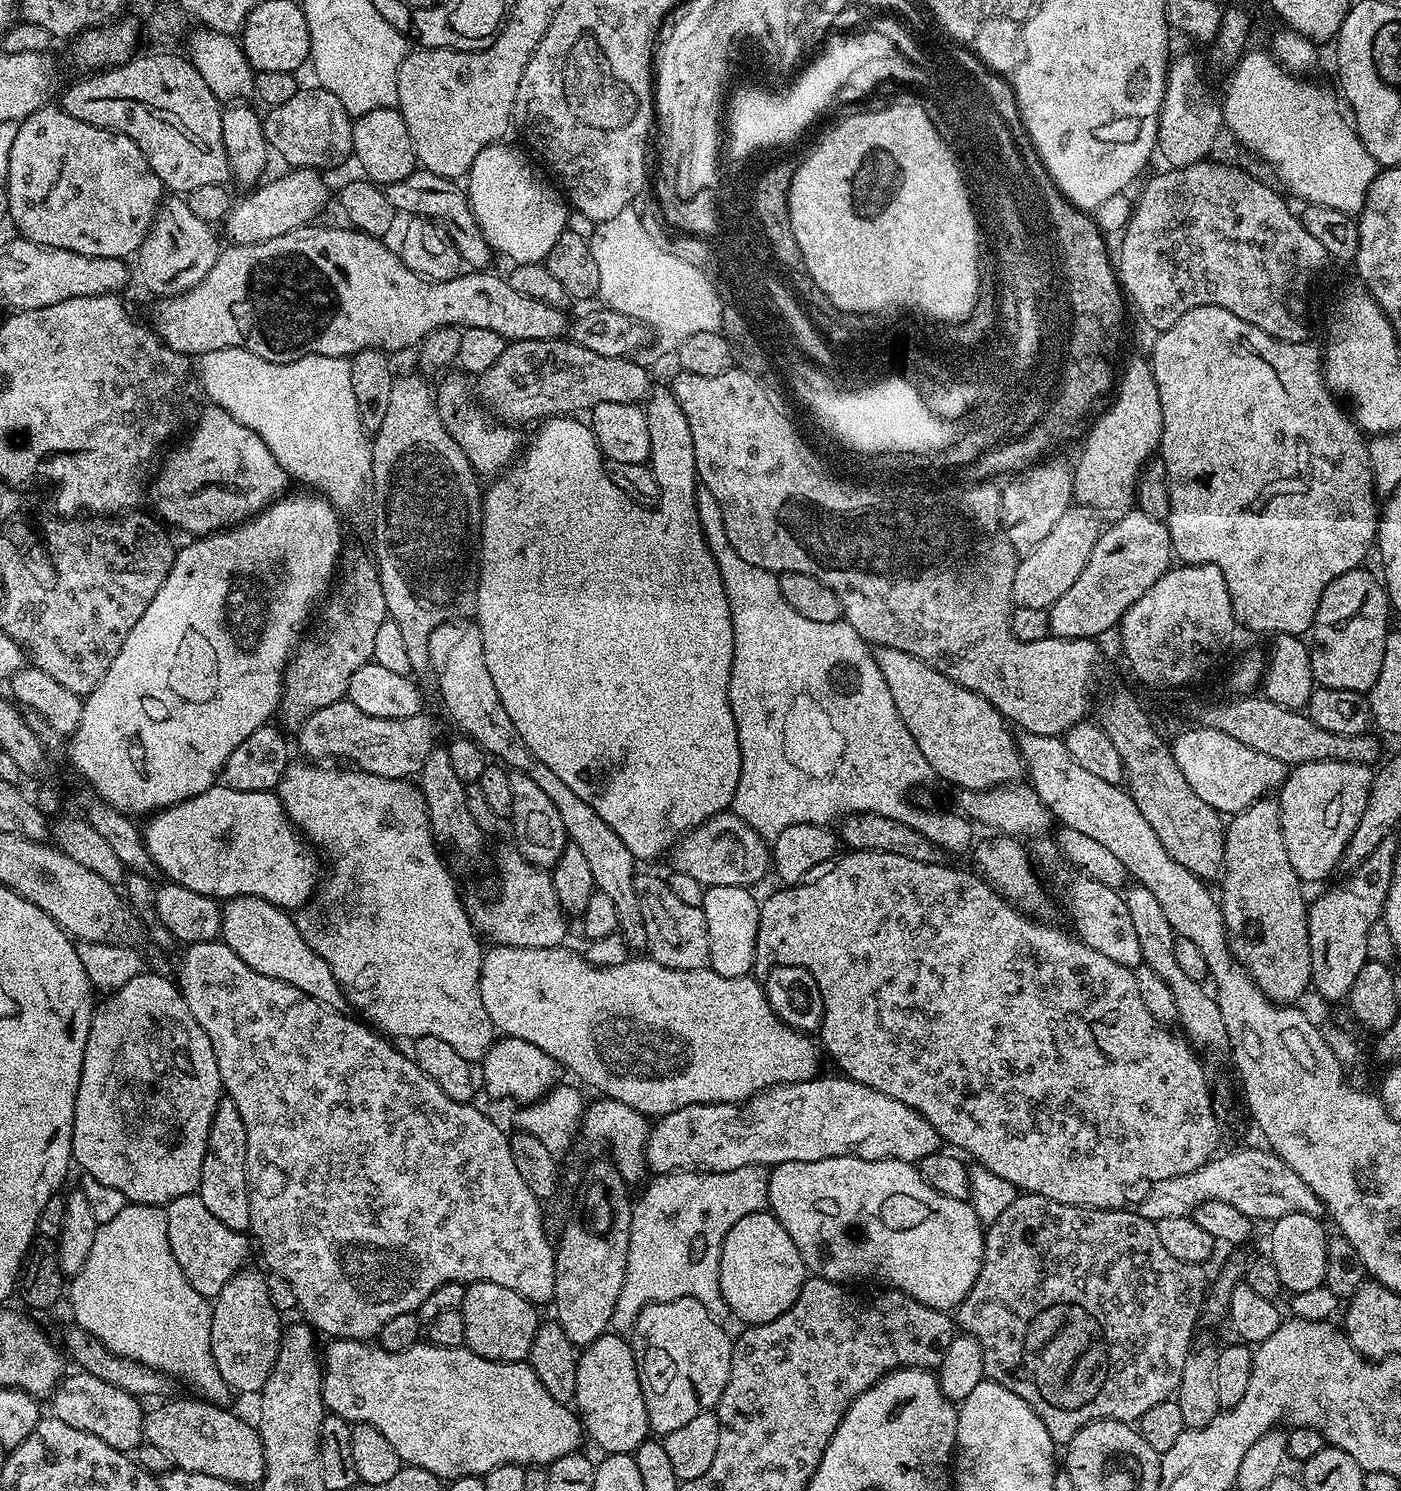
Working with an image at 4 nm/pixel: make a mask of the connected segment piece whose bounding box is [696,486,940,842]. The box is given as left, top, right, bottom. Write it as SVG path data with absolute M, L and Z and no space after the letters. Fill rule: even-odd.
M697 487L696 505L702 534L710 546L710 554L714 554L714 562L718 562L722 586L726 586L734 626L734 662L728 697L738 726L742 770L731 811L769 842L776 840L786 826L828 822L828 819L839 821L853 812L873 812L900 820L911 828L916 820L932 820L936 824L940 810L919 810L908 801L908 795L919 784L933 779L934 773L926 758L922 758L918 742L906 730L906 722L898 718L894 698L868 642L843 618L834 622L810 622L810 618L802 618L782 598L777 573L750 566L730 546L722 522L722 506L718 506L714 494Z

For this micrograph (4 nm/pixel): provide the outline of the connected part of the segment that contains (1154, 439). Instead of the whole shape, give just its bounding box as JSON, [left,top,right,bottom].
[1072,359,1162,521]

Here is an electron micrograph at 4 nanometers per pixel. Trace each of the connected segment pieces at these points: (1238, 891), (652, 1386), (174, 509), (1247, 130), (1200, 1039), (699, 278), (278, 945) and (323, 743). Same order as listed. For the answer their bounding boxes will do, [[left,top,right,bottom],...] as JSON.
[[1218,798,1312,1006],[630,1298,733,1437],[150,406,290,538],[1222,50,1378,214],[1123,883,1228,1052],[588,208,725,352],[220,896,345,1010],[298,699,437,780]]

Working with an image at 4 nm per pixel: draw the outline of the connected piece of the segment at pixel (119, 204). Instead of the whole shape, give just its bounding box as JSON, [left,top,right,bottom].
[6,106,162,260]

